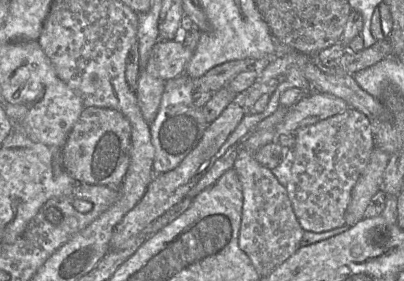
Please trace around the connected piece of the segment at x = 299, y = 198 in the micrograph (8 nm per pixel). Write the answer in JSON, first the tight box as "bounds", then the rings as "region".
{"bounds":[286,108,373,233],"region":[[[348,108],[341,114],[296,131],[296,143],[291,149],[294,154],[292,175],[286,189],[303,230],[320,233],[346,225],[345,212],[351,199],[352,189],[369,163],[373,148],[371,121],[365,114],[354,108]]]}

